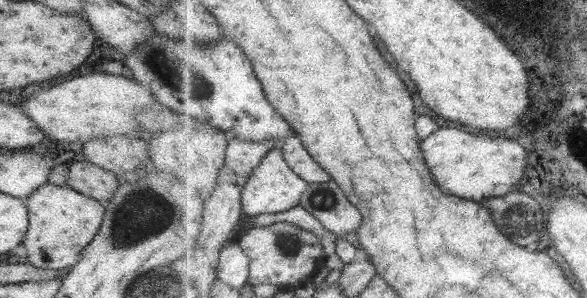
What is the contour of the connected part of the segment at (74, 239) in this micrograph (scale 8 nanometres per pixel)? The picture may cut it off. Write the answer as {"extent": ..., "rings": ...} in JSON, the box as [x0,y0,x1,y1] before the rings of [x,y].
{"extent":[22,183,106,270],"rings":[[[45,183],[24,199],[29,211],[29,230],[22,240],[29,265],[41,269],[63,270],[79,263],[82,250],[99,232],[106,205],[65,186]]]}

